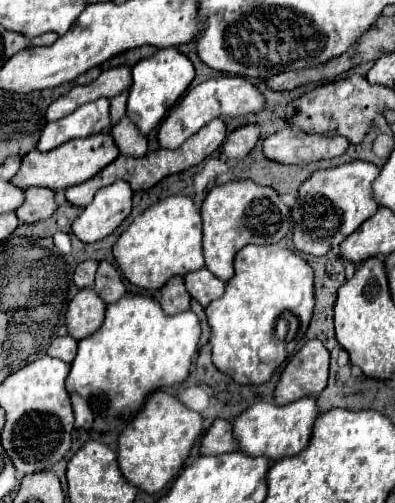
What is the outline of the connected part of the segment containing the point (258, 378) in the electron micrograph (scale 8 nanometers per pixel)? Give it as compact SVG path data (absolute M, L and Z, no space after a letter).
M280 244L244 246L234 258L234 270L236 274L226 284L224 296L206 308L212 328L212 362L238 384L264 384L304 340L314 312L314 272L304 258Z

